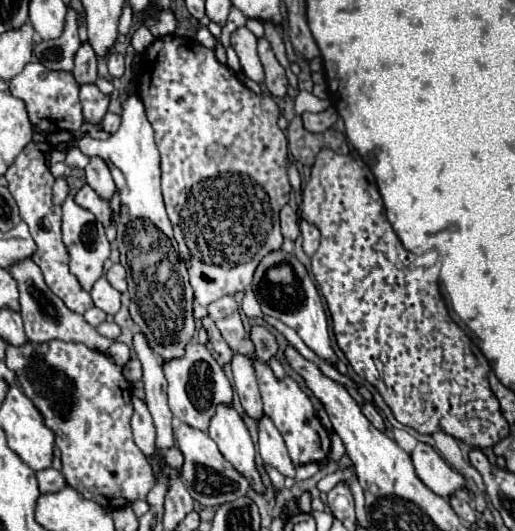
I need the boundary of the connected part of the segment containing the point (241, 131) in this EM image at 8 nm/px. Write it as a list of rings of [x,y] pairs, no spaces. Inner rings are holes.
[[[161,36],[143,52],[141,68],[139,68],[139,96],[143,98],[147,118],[155,130],[157,148],[161,152],[163,200],[165,200],[169,222],[175,230],[175,240],[179,244],[179,256],[183,258],[183,262],[187,264],[187,270],[189,270],[189,282],[193,288],[195,302],[199,302],[201,306],[209,306],[211,302],[219,300],[221,296],[227,296],[227,294],[231,296],[235,292],[247,290],[251,286],[251,278],[253,278],[255,266],[259,264],[259,258],[263,258],[263,254],[269,254],[271,250],[279,250],[281,242],[283,242],[283,236],[279,230],[279,210],[281,210],[281,206],[285,206],[289,202],[291,186],[287,180],[287,156],[289,156],[287,138],[277,126],[279,106],[275,104],[271,94],[265,94],[265,92],[263,92],[263,104],[261,104],[259,96],[255,92],[251,92],[247,86],[243,86],[225,64],[219,64],[215,60],[213,50],[201,46],[197,40],[179,38],[179,36]]]

